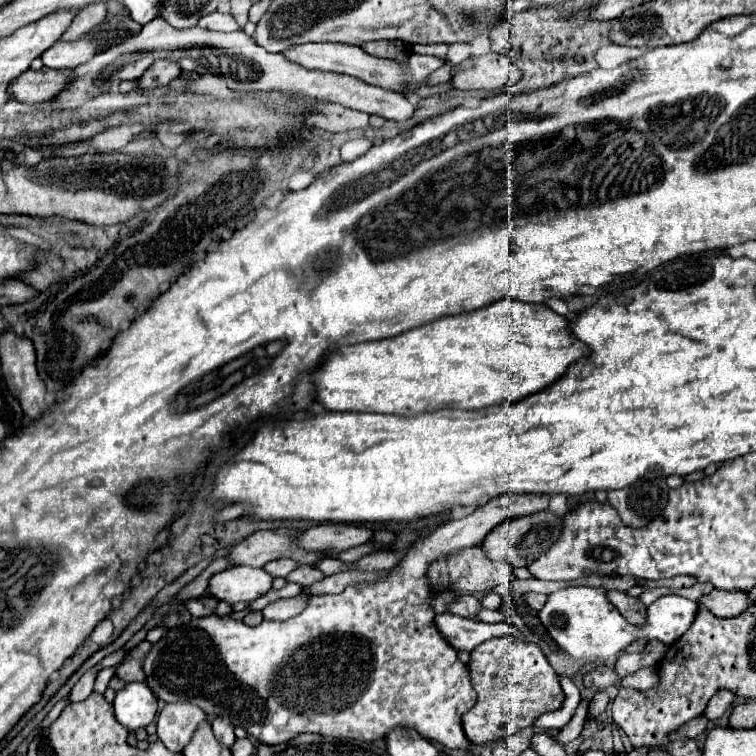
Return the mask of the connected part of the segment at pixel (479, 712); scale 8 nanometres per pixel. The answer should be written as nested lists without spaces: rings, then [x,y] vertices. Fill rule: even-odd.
[[[509,636],[493,638],[471,652],[469,674],[477,692],[477,704],[463,716],[463,730],[473,744],[501,740],[537,722],[545,712],[563,704],[557,674],[537,644],[523,644]]]

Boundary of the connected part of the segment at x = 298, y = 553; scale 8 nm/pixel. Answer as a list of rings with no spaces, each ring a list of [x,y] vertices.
[[[255,532],[243,542],[235,544],[229,554],[229,562],[233,566],[265,566],[277,558],[293,558],[301,564],[313,564],[323,558],[323,554],[303,552],[301,548],[293,546],[291,536],[281,536],[279,532]]]

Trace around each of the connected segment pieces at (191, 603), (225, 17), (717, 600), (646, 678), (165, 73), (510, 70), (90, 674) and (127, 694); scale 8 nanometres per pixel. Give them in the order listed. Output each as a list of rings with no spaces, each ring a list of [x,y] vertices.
[[[199,596],[199,598],[191,598],[191,600],[187,600],[187,602],[185,602],[185,608],[189,610],[191,616],[201,618],[201,616],[209,616],[209,614],[213,614],[217,602],[219,602],[219,600],[213,598],[213,596]]]
[[[213,12],[213,14],[207,14],[199,20],[199,26],[201,28],[211,28],[211,30],[223,30],[223,32],[233,32],[233,30],[243,30],[231,14],[219,14],[219,12]]]
[[[713,588],[709,594],[699,598],[701,604],[705,604],[715,616],[719,618],[733,618],[745,612],[745,608],[753,606],[749,592],[725,592],[721,588]]]
[[[649,666],[649,668],[641,668],[637,670],[635,674],[631,676],[625,676],[623,686],[629,686],[629,688],[635,688],[635,690],[641,690],[641,692],[647,692],[647,690],[653,690],[659,686],[659,672],[657,672],[657,666]]]
[[[157,60],[157,64],[151,64],[151,68],[139,78],[139,88],[167,86],[179,74],[181,66],[175,64],[175,60]]]
[[[489,52],[485,56],[471,56],[463,60],[453,74],[453,86],[457,90],[487,90],[495,92],[509,84],[519,82],[523,72],[513,66],[503,54]]]
[[[93,666],[93,668],[89,668],[89,670],[87,670],[87,672],[79,678],[79,682],[73,686],[69,700],[71,700],[71,702],[85,700],[85,698],[93,692],[93,682],[95,682],[95,676],[97,676],[97,668]]]
[[[129,682],[123,690],[117,692],[115,702],[115,720],[127,730],[145,728],[153,722],[157,714],[157,698],[143,682]]]

